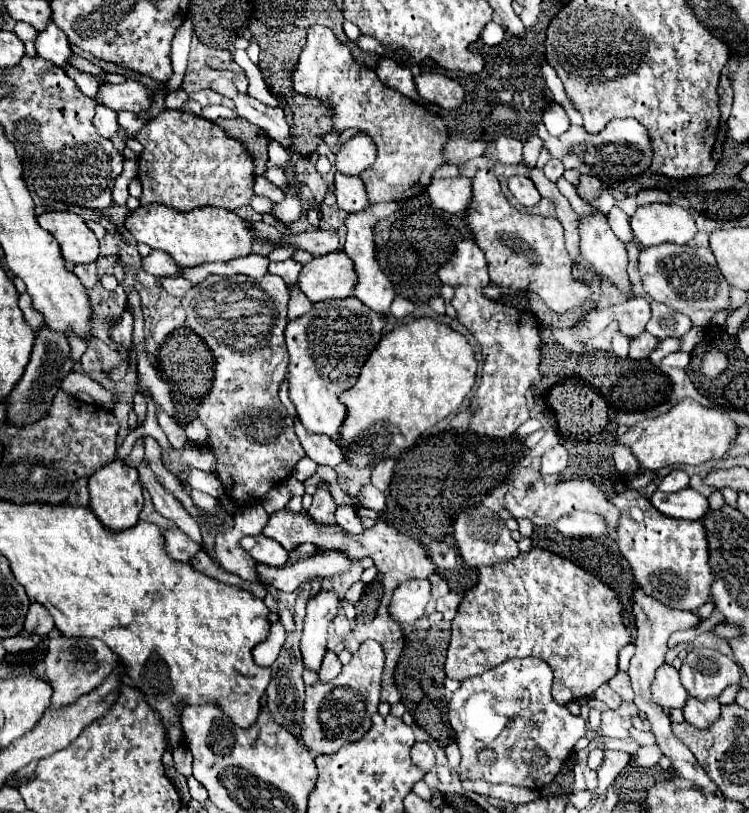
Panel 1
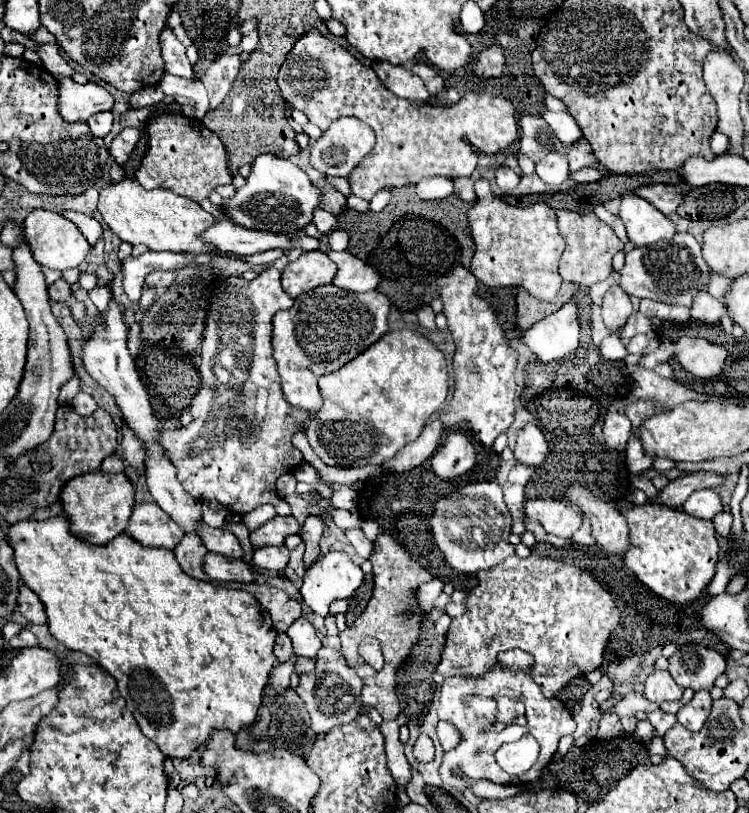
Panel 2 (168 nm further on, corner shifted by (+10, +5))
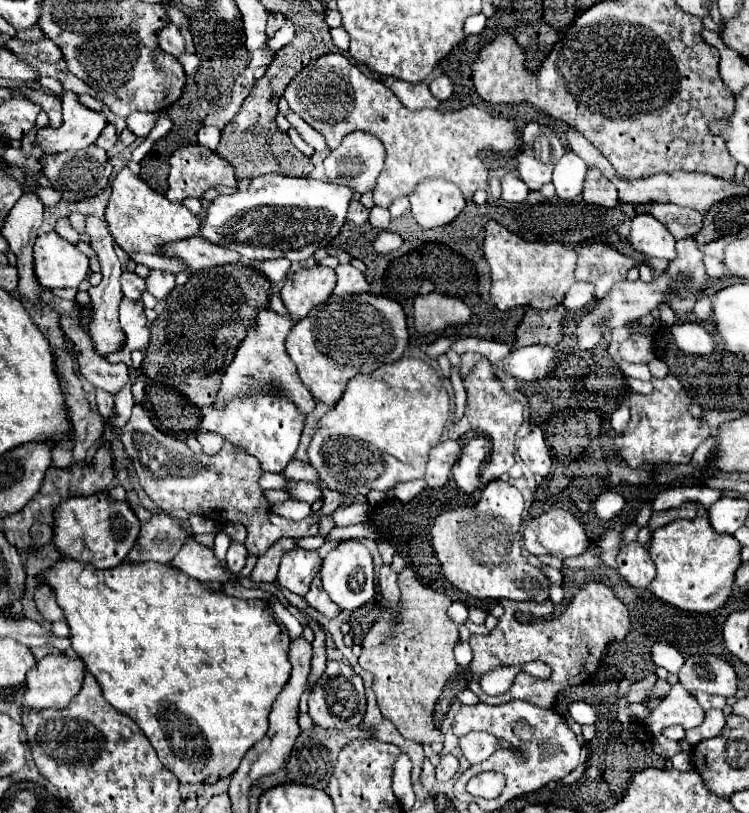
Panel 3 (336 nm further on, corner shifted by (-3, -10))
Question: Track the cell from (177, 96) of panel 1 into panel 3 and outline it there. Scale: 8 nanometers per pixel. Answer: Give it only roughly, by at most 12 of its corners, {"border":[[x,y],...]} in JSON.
{"border":[[136,112],[126,118],[128,130],[146,138],[158,114]]}

